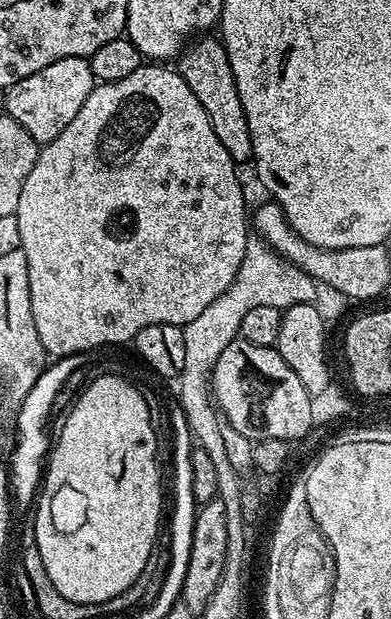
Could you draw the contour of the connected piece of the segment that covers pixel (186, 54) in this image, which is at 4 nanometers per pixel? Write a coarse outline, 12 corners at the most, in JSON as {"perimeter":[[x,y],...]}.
{"perimeter":[[196,37],[177,69],[237,164],[253,140],[218,37]]}

